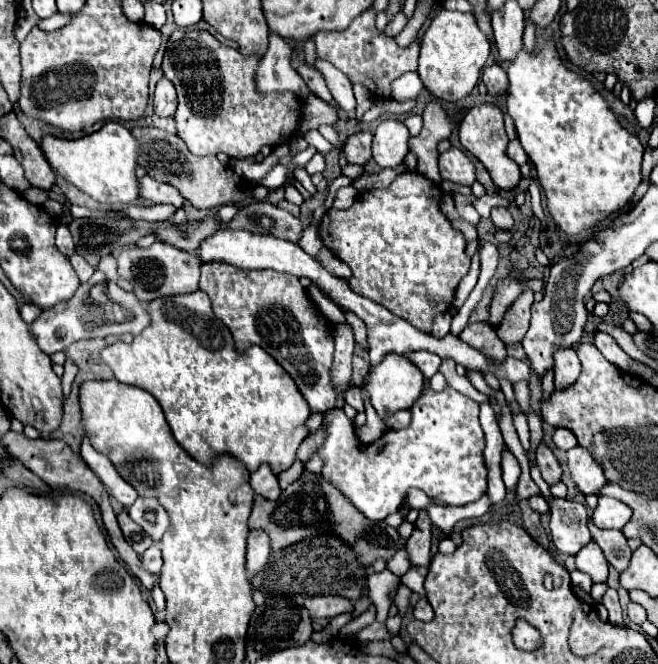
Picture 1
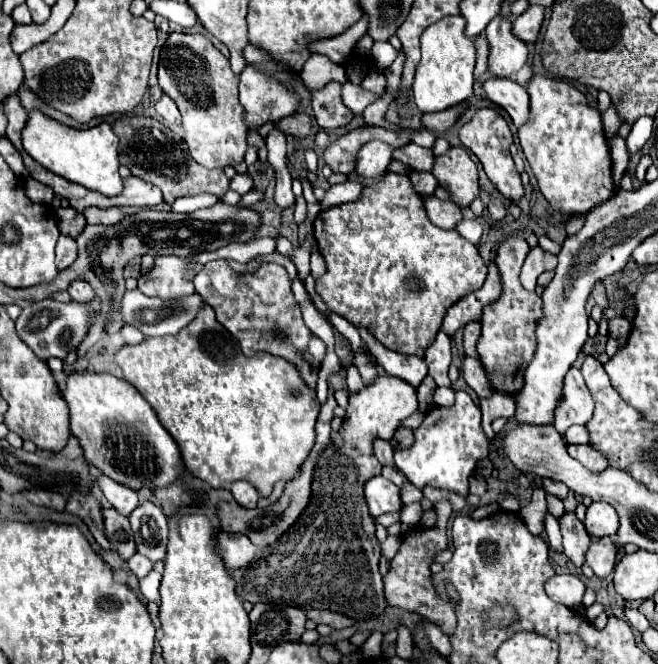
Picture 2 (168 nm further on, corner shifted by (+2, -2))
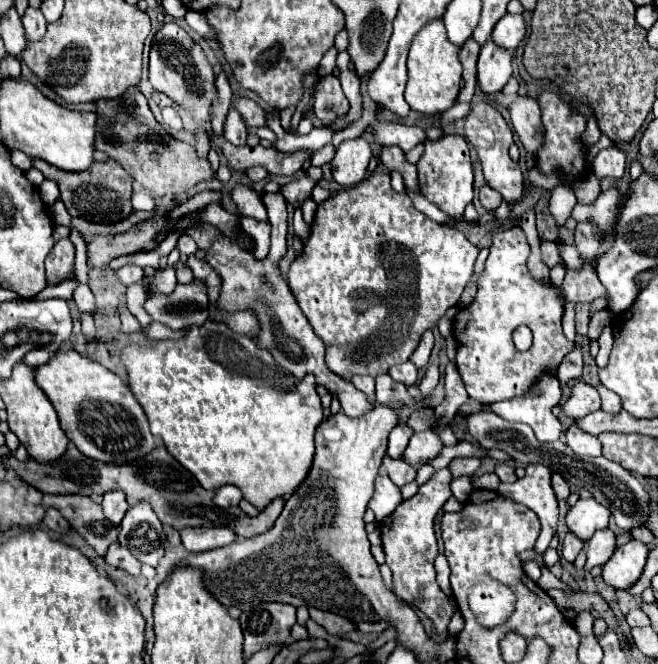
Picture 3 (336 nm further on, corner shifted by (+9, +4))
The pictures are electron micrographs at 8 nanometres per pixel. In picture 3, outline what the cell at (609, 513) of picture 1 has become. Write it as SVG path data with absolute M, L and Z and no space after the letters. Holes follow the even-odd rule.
M586 498L586 500L578 500L576 506L572 506L568 510L566 522L568 528L580 536L582 540L592 538L592 534L596 530L608 528L608 520L610 520L610 512L608 508L604 508L600 502L596 502L594 498Z

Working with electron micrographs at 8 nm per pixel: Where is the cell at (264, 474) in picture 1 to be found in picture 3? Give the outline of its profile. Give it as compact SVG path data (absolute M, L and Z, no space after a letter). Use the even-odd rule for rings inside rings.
M224 484L216 490L216 504L220 504L222 508L238 506L240 500L242 500L242 492L234 484Z

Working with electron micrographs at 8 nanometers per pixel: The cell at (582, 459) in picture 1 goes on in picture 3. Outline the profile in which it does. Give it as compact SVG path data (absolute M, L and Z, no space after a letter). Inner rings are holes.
M570 426L566 432L566 444L578 454L578 456L600 456L602 446L596 436L588 436L586 432L580 432L580 428Z

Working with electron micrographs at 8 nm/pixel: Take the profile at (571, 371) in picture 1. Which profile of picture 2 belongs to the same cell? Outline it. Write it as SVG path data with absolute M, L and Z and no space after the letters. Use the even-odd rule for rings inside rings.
M571 368L565 376L563 398L557 404L553 426L559 434L563 434L573 424L587 424L591 420L593 410L595 404L581 372L577 368Z

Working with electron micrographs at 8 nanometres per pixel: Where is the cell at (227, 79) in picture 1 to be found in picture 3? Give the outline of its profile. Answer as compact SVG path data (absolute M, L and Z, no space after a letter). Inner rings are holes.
M174 22L164 24L154 36L150 50L150 84L154 86L154 90L166 94L170 100L174 100L182 110L186 110L194 118L196 122L194 150L200 158L206 158L210 150L208 148L210 134L204 130L204 126L212 122L210 110L214 100L218 98L214 66L208 62L204 50L188 36L188 32Z

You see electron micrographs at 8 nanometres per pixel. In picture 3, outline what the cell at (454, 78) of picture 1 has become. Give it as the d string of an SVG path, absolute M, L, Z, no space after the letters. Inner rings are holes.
M442 18L430 20L424 26L424 30L420 30L414 36L408 54L408 84L406 84L406 102L410 104L412 110L432 116L448 110L456 102L462 80L462 64L458 52L460 46L448 40Z

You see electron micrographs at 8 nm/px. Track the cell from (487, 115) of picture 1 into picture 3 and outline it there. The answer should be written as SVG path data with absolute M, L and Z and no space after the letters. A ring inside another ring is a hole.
M486 102L474 104L468 112L468 116L464 118L464 136L478 152L482 172L484 172L484 178L486 178L488 186L494 188L496 192L500 192L502 198L508 200L508 202L518 200L522 196L522 190L524 190L524 176L522 176L522 170L520 170L518 162L514 162L508 156L508 148L514 140L512 140L512 130L506 124L506 120L502 118L502 114Z

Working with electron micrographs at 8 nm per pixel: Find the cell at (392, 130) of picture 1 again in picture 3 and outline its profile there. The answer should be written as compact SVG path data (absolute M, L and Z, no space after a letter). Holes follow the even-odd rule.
M364 138L344 140L336 150L332 162L334 180L346 188L356 186L364 178L370 158L372 158L372 146Z

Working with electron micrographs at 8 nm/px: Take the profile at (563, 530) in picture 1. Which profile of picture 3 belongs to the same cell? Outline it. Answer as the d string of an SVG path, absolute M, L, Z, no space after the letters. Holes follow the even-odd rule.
M568 532L566 538L564 538L564 542L562 542L562 556L564 556L568 562L574 562L574 558L576 558L578 552L582 550L582 546L584 546L584 542L582 542L578 536L574 536L572 532Z

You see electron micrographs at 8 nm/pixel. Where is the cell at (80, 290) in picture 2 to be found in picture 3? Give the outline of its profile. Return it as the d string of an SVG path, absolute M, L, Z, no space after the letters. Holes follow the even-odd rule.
M78 284L76 286L76 290L74 290L74 302L76 302L76 306L78 306L78 310L82 310L82 312L88 312L88 314L96 314L100 308L96 306L96 302L94 302L94 294L92 294L92 290L86 286L86 284Z

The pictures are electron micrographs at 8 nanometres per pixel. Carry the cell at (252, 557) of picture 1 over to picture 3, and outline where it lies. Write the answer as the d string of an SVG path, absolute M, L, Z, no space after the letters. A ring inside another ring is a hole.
M186 528L182 530L182 544L190 552L208 552L236 542L230 528Z

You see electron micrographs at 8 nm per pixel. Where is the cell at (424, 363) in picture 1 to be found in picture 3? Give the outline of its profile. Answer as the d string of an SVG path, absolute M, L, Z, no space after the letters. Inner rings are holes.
M408 360L408 362L404 362L404 364L392 366L392 368L388 370L388 374L390 374L394 380L402 382L402 384L414 384L416 378L418 378L418 368Z

